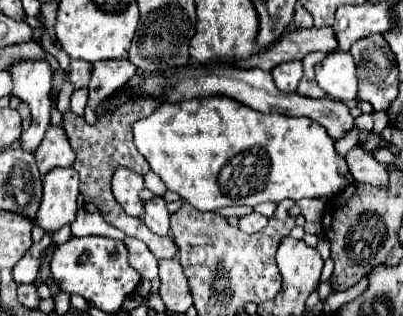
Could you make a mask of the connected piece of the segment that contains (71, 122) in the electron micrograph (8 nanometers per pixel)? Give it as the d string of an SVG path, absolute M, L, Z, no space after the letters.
M132 97L124 103L120 103L114 111L106 111L104 115L100 115L96 119L94 125L88 125L84 117L72 113L70 109L64 113L64 121L62 121L62 127L70 139L70 145L76 153L76 161L74 161L74 169L80 173L80 193L84 197L84 209L94 213L98 211L110 225L122 229L128 237L136 237L140 241L144 241L148 245L148 249L158 257L176 257L178 249L174 245L174 241L170 237L160 237L160 235L154 235L144 223L142 219L138 217L130 217L122 211L122 207L118 207L114 195L112 195L112 189L110 189L110 181L112 181L112 175L118 167L126 167L126 169L132 169L136 173L148 173L150 167L148 167L148 161L144 159L144 155L136 149L134 141L132 141L132 125L134 121L142 119L142 117L148 117L152 111L156 111L164 101L162 99L156 99L156 97Z

